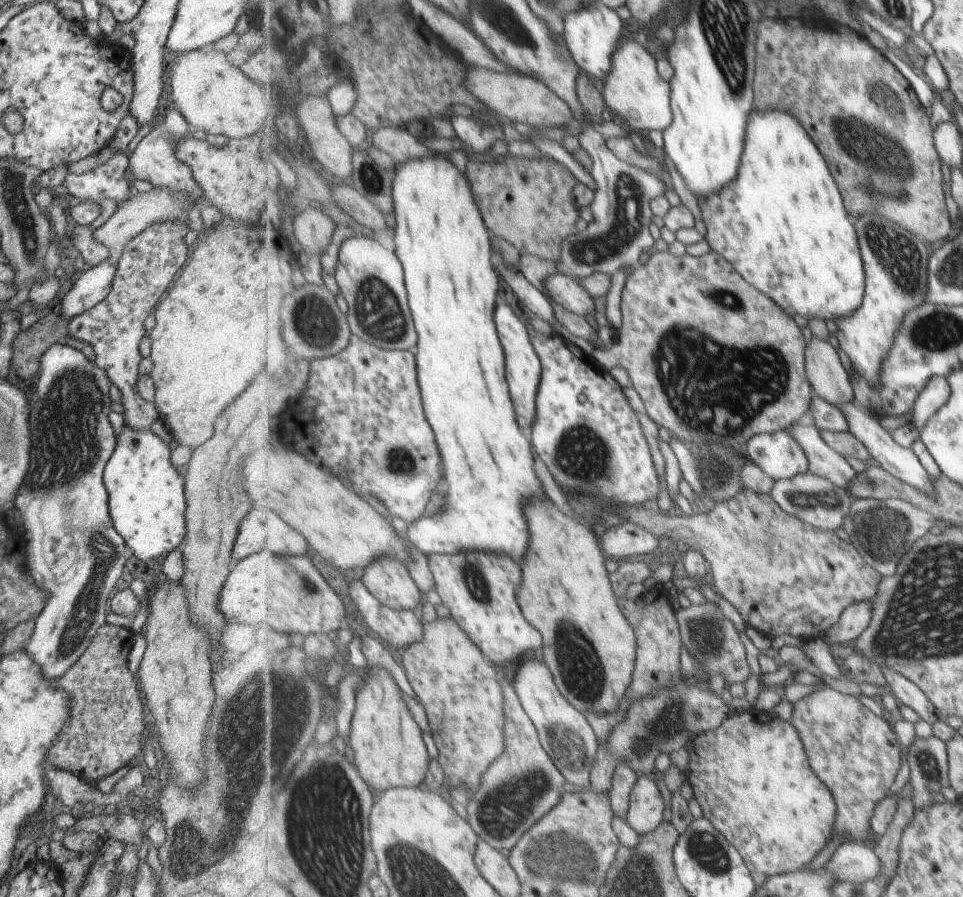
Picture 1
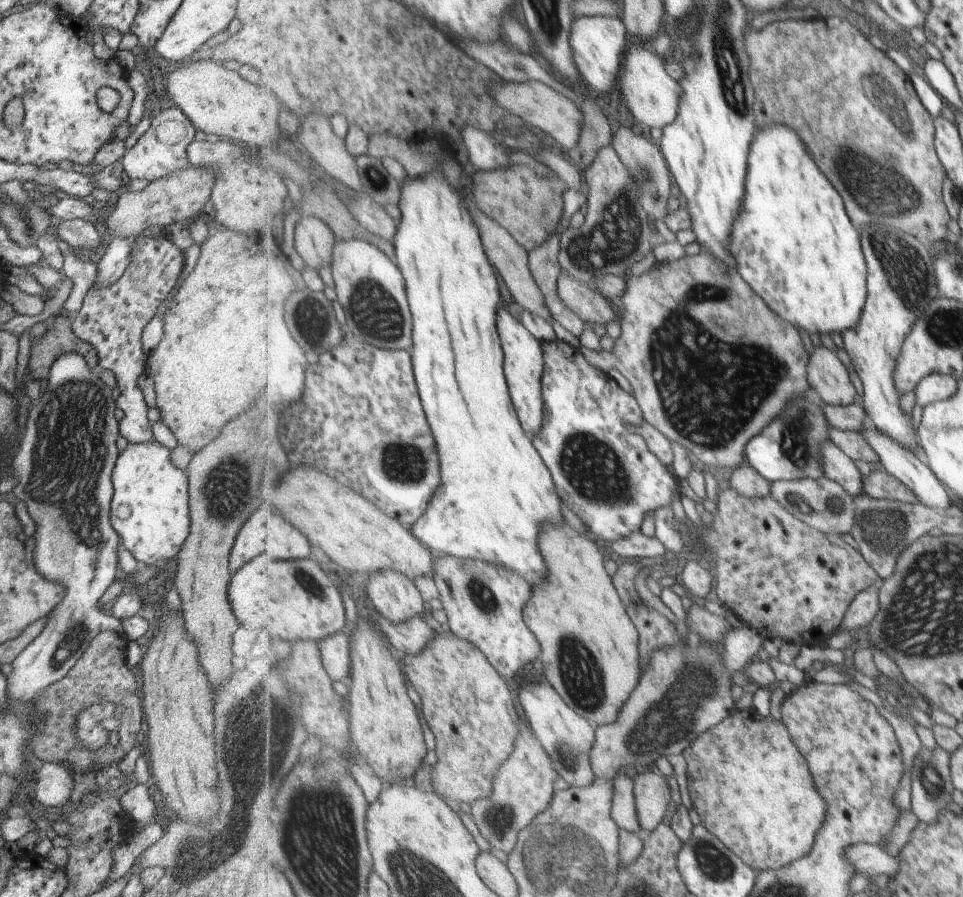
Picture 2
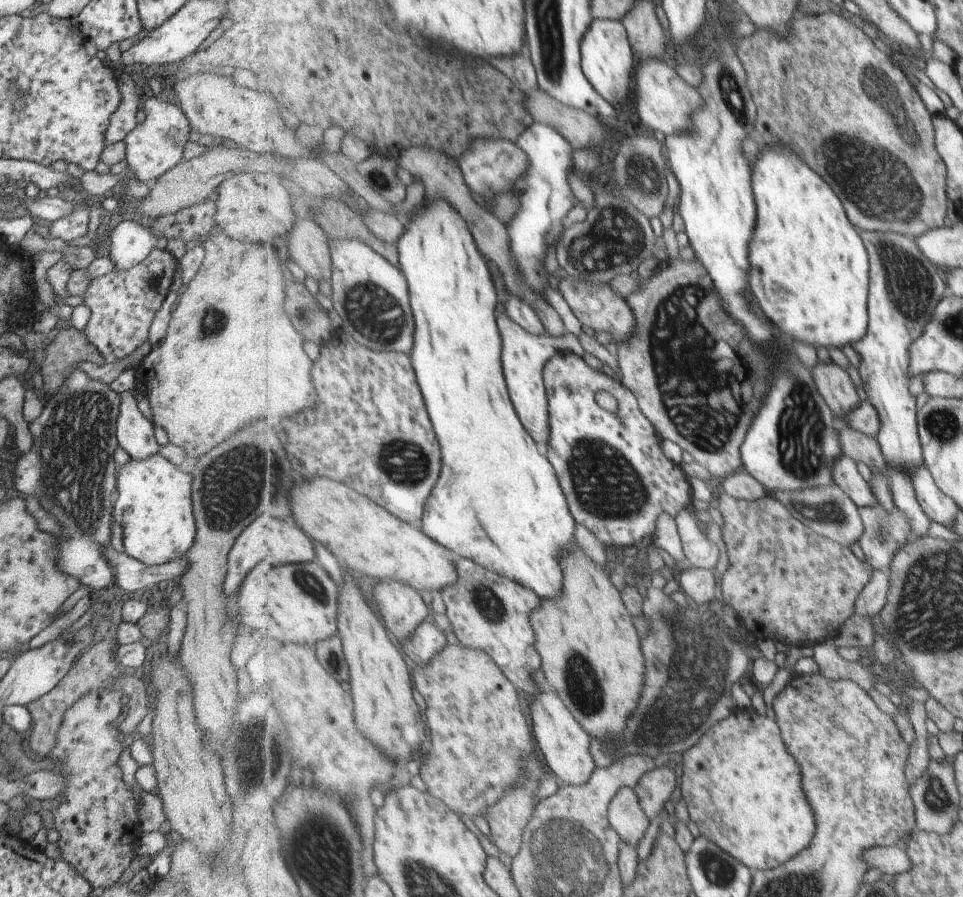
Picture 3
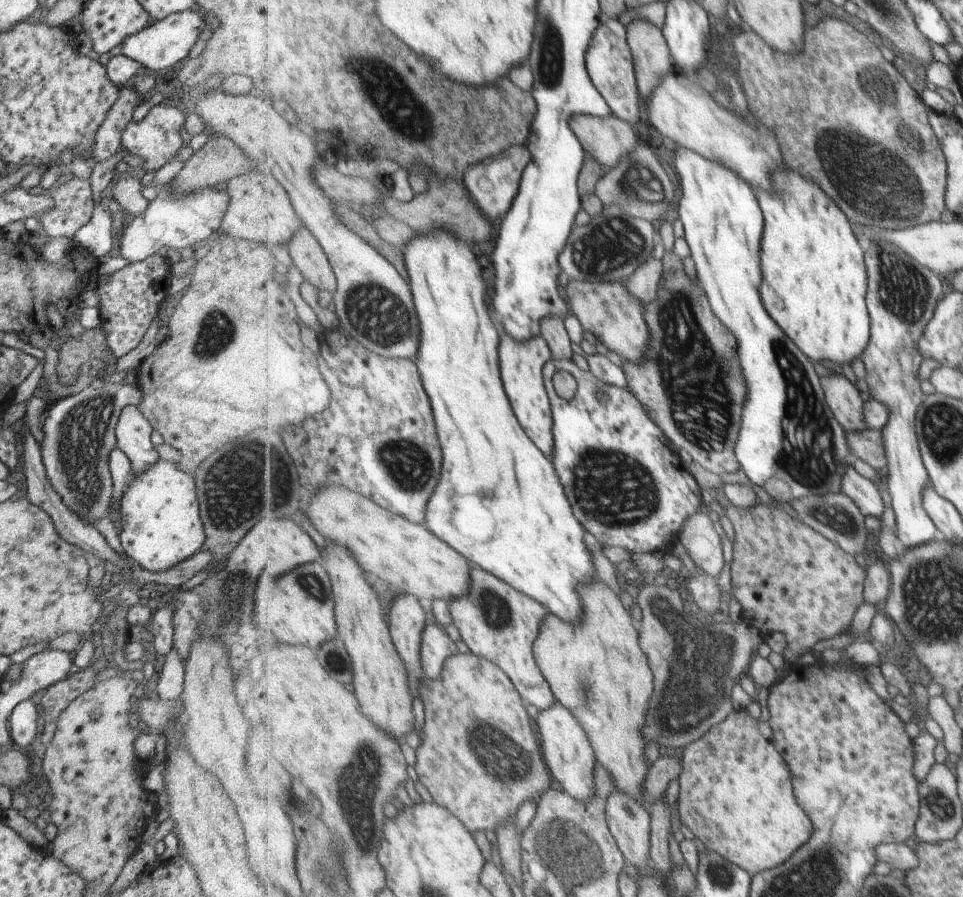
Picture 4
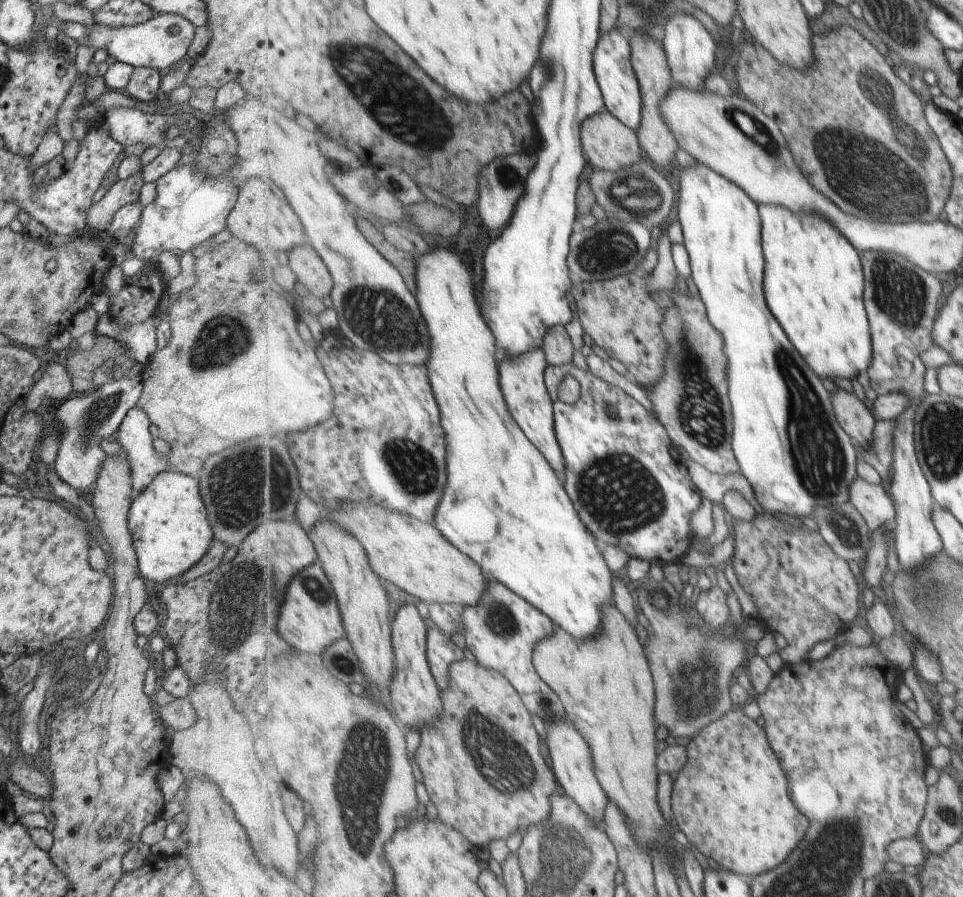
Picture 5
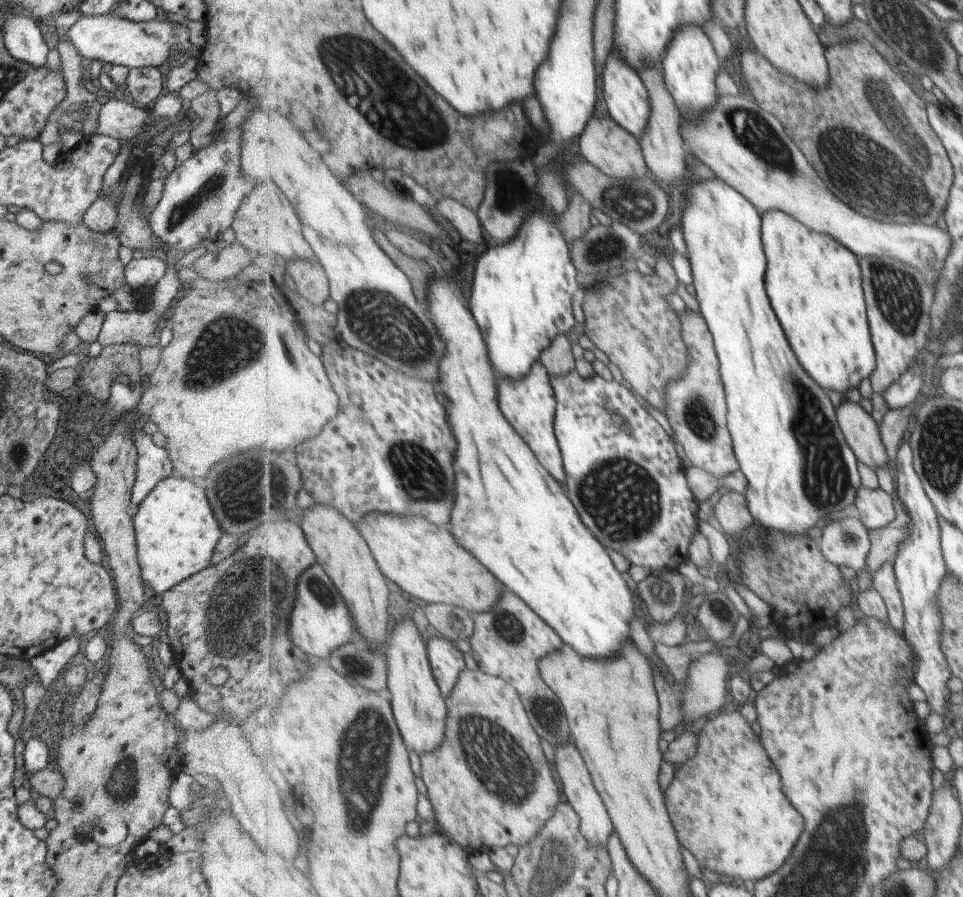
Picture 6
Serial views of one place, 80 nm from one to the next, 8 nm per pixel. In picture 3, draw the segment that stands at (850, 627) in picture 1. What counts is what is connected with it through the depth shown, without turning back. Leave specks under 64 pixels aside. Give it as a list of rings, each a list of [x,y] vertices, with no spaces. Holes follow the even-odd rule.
[[[875,570],[870,582],[862,590],[862,594],[858,596],[854,614],[859,614],[859,616],[869,619],[880,616],[888,599],[889,587],[889,573],[885,570]]]

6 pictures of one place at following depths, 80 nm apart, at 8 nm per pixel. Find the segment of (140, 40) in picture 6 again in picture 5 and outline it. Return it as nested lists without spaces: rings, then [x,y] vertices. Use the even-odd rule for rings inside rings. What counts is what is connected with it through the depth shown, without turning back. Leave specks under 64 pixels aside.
[[[160,13],[156,18],[125,28],[110,29],[95,25],[94,22],[93,25],[93,30],[86,36],[85,28],[81,24],[71,22],[67,34],[76,43],[89,45],[93,50],[104,48],[104,51],[107,51],[108,55],[113,56],[116,61],[130,64],[132,67],[147,67],[156,71],[169,68],[171,64],[185,56],[185,50],[193,38],[194,27],[189,20],[173,13]]]

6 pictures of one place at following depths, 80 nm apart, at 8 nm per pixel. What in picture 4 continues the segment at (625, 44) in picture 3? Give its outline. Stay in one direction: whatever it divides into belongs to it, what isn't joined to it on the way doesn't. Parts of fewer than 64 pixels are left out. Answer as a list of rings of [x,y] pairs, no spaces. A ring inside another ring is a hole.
[[[605,19],[595,29],[590,47],[587,49],[586,65],[595,86],[606,97],[615,116],[627,121],[631,126],[637,124],[641,116],[639,102],[642,96],[639,95],[634,54],[628,41],[628,30],[621,20]]]

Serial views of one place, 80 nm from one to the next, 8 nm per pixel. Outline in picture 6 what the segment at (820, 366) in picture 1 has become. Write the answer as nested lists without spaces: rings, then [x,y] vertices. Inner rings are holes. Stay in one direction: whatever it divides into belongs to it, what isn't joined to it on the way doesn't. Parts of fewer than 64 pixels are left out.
[[[855,397],[842,400],[837,408],[838,421],[854,448],[858,460],[876,470],[890,459],[880,435],[880,426]]]

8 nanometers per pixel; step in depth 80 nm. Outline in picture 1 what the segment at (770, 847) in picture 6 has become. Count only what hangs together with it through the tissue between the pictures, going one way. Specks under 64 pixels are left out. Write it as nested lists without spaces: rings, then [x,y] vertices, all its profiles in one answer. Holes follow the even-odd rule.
[[[753,709],[746,710],[728,718],[717,730],[705,731],[693,740],[687,750],[689,752],[689,764],[686,770],[687,780],[693,788],[694,797],[698,800],[703,810],[703,816],[707,817],[744,856],[747,864],[755,875],[767,874],[777,875],[782,873],[792,873],[809,866],[813,858],[831,842],[834,834],[836,820],[838,818],[838,804],[834,799],[831,789],[815,774],[809,756],[805,754],[805,746],[801,742],[799,731],[791,720],[785,721],[773,712],[757,712]]]

